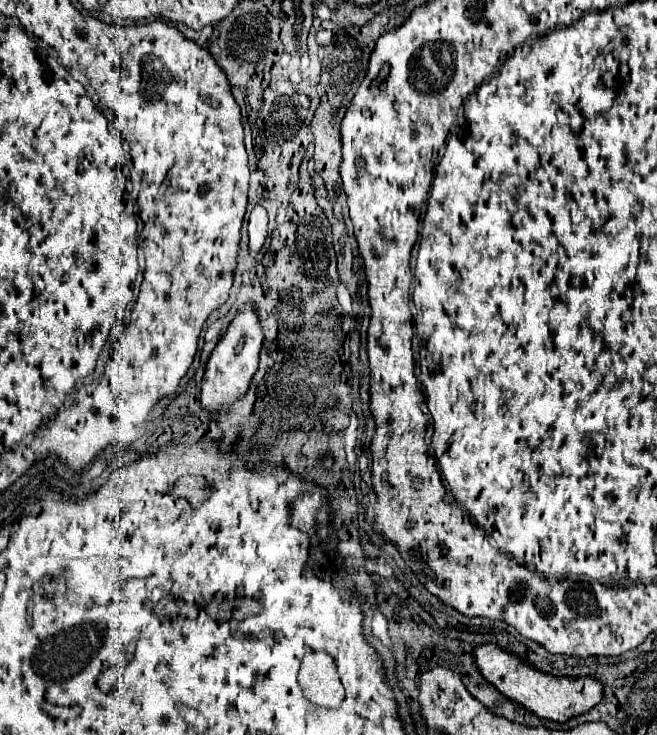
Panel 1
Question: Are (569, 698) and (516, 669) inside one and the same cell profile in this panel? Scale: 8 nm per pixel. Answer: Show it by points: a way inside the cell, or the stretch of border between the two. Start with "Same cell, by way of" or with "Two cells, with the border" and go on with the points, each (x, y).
Same cell, by way of (536, 700)

